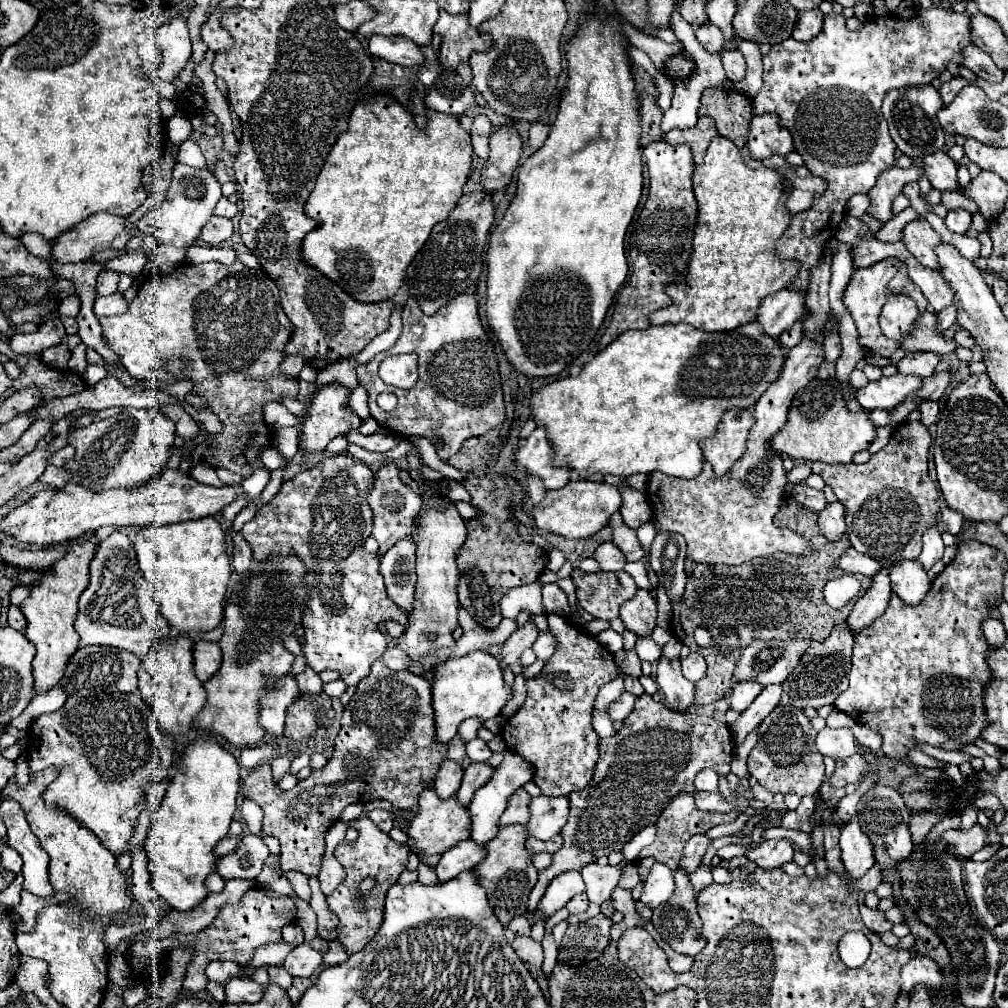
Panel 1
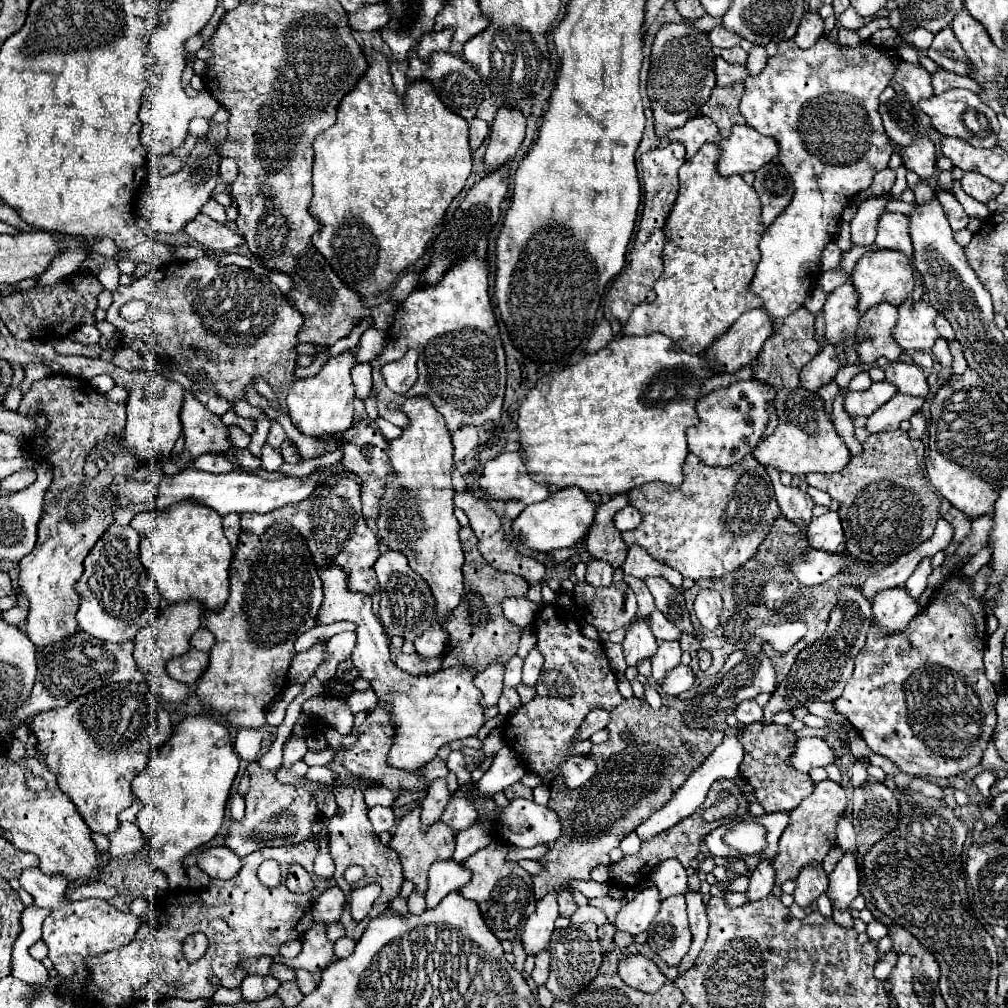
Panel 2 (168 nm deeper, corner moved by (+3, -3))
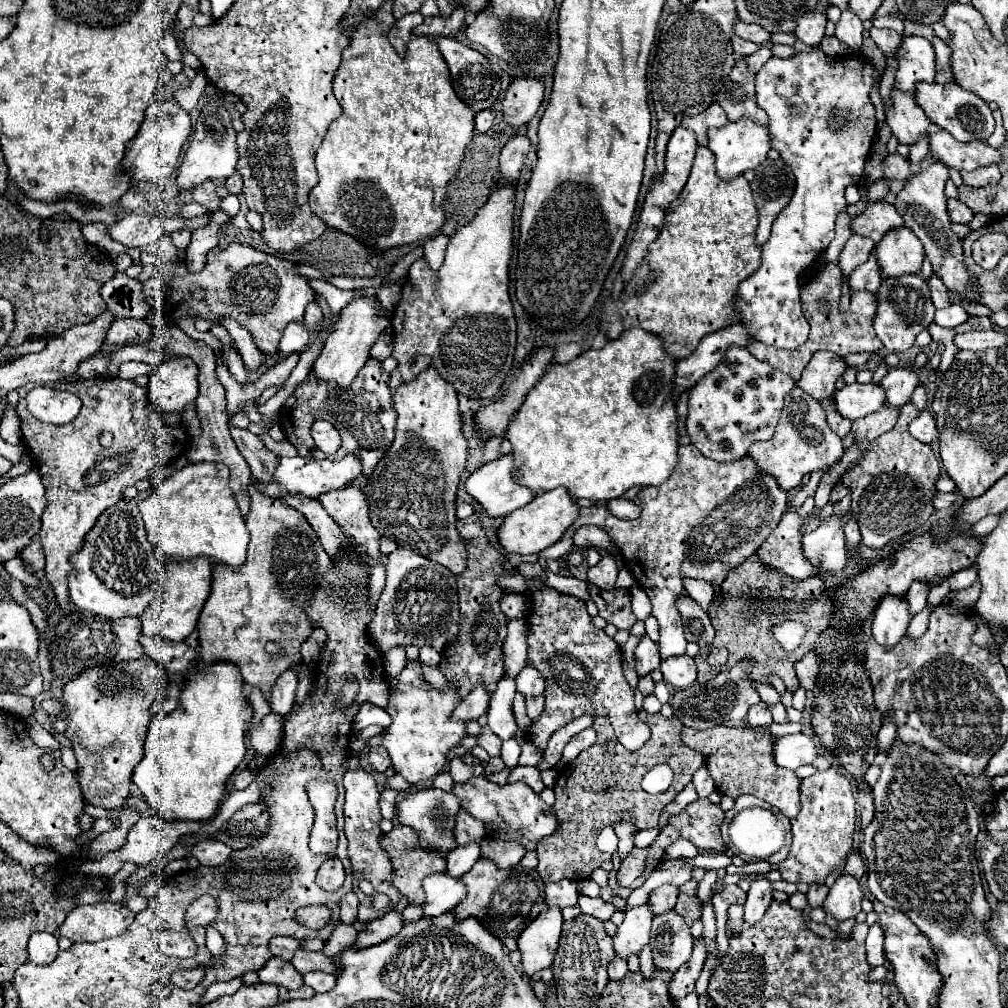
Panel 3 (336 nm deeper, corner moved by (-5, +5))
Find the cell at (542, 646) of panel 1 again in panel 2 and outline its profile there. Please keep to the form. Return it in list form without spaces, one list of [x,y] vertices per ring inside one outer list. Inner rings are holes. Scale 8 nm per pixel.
[[[531,650],[529,656],[525,658],[525,664],[523,664],[523,678],[521,682],[527,684],[527,686],[535,686],[537,680],[539,680],[539,672],[541,672],[541,666],[543,666],[543,658],[539,654],[539,650]]]

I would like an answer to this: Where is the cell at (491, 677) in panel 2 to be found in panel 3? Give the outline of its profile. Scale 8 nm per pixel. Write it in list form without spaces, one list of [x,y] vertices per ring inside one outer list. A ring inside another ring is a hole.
[[[485,682],[477,684],[475,690],[467,698],[463,698],[461,704],[455,708],[455,718],[463,718],[465,722],[477,720],[481,714],[487,712],[489,700],[491,700],[491,694],[489,694]]]

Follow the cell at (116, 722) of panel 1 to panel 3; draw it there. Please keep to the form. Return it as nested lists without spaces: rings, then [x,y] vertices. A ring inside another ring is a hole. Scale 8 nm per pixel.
[[[141,658],[135,662],[119,662],[109,666],[99,666],[85,670],[63,688],[63,712],[51,720],[53,730],[59,730],[71,740],[71,748],[77,756],[77,776],[83,798],[91,806],[105,810],[121,808],[131,792],[131,774],[139,760],[143,758],[143,744],[147,734],[149,718],[153,716],[153,706],[165,696],[165,682],[161,678],[159,666],[151,658]]]

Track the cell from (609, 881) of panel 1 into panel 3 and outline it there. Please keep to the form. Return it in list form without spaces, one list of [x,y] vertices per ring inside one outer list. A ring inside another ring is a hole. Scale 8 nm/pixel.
[[[690,782],[676,798],[665,806],[664,812],[670,817],[679,814],[688,804],[698,799],[695,788]]]

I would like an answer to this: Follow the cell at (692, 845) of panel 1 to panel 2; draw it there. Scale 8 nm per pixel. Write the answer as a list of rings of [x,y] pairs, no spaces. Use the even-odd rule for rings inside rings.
[[[665,860],[651,872],[653,884],[659,888],[659,898],[665,900],[687,892],[687,872],[679,860]]]

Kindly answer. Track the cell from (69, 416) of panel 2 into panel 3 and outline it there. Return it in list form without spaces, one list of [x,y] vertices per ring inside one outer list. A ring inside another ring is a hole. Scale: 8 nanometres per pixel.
[[[99,376],[89,380],[79,378],[73,382],[55,382],[55,388],[73,392],[83,402],[79,416],[63,426],[45,424],[27,410],[25,396],[35,386],[37,384],[29,382],[19,388],[19,418],[23,440],[33,452],[49,502],[39,530],[45,554],[45,578],[55,592],[59,610],[67,616],[75,610],[67,588],[67,576],[73,570],[71,556],[81,550],[87,532],[109,506],[123,498],[127,486],[135,486],[135,482],[149,478],[159,468],[185,454],[189,436],[179,416],[163,418],[161,414],[155,414],[151,406],[147,406],[147,390],[137,386],[133,380]],[[101,432],[113,434],[111,448],[99,444]]]

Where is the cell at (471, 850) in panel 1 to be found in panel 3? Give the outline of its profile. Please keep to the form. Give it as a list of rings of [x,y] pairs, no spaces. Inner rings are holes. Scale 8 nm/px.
[[[445,872],[429,874],[423,880],[425,888],[425,904],[423,914],[425,916],[439,916],[443,912],[453,910],[467,894],[467,888],[459,878],[451,878]]]

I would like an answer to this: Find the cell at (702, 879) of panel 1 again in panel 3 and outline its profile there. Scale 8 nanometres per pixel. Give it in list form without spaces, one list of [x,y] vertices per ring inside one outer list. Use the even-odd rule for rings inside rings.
[[[697,938],[695,944],[693,944],[693,956],[689,962],[685,962],[677,972],[675,972],[675,978],[671,982],[671,992],[673,992],[673,998],[683,998],[687,996],[689,992],[695,990],[695,982],[699,978],[699,972],[705,964],[705,958],[707,958],[707,948],[705,948],[705,938]]]

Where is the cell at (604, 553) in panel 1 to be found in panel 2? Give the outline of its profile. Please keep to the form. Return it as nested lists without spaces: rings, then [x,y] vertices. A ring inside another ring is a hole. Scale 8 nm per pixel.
[[[591,560],[587,564],[587,574],[585,574],[585,582],[591,586],[609,586],[613,582],[613,568],[603,562],[603,560]]]

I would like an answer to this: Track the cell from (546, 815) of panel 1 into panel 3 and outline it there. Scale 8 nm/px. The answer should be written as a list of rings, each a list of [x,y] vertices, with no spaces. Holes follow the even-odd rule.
[[[485,774],[475,776],[467,782],[455,784],[453,794],[461,798],[461,808],[469,810],[477,820],[481,820],[493,838],[501,840],[517,840],[519,844],[527,846],[527,850],[535,850],[537,842],[549,834],[553,834],[559,826],[559,820],[551,806],[547,806],[539,794],[535,794],[527,784],[515,782],[499,786],[487,780]]]

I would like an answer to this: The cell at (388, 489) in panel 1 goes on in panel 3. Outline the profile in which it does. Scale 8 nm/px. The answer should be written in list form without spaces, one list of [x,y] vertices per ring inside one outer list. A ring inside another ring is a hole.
[[[369,358],[367,366],[357,374],[355,382],[351,384],[351,390],[339,390],[331,386],[331,382],[315,382],[311,374],[307,380],[287,398],[279,412],[279,424],[285,432],[285,438],[297,448],[299,456],[311,456],[317,460],[335,460],[339,462],[347,454],[353,454],[361,460],[361,474],[369,478],[377,466],[377,462],[383,458],[383,454],[389,450],[393,436],[395,436],[395,420],[397,414],[391,406],[391,390],[389,390],[389,374],[381,370],[381,362]],[[315,420],[327,420],[335,424],[341,432],[341,448],[335,456],[327,456],[321,452],[315,444],[311,444],[311,424]]]

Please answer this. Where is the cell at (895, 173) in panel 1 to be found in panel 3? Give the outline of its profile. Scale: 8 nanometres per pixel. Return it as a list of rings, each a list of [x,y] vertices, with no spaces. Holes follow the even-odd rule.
[[[853,234],[853,236],[847,240],[847,244],[845,244],[843,252],[841,252],[841,258],[839,258],[839,268],[841,268],[841,272],[843,272],[845,276],[849,276],[859,264],[867,262],[867,258],[871,256],[873,248],[875,248],[875,242],[873,242],[871,238]]]

